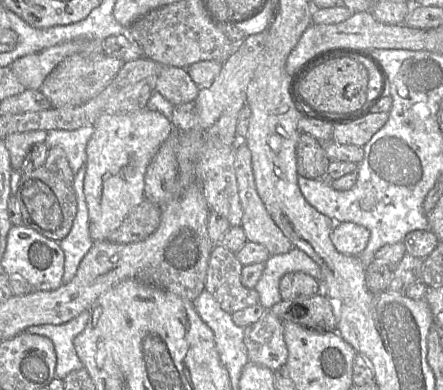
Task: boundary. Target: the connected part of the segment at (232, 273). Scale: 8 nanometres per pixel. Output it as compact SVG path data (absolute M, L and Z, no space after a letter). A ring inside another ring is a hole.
M217 244L210 254L205 290L230 315L259 303L255 288L247 288L241 283L243 265L236 254Z

